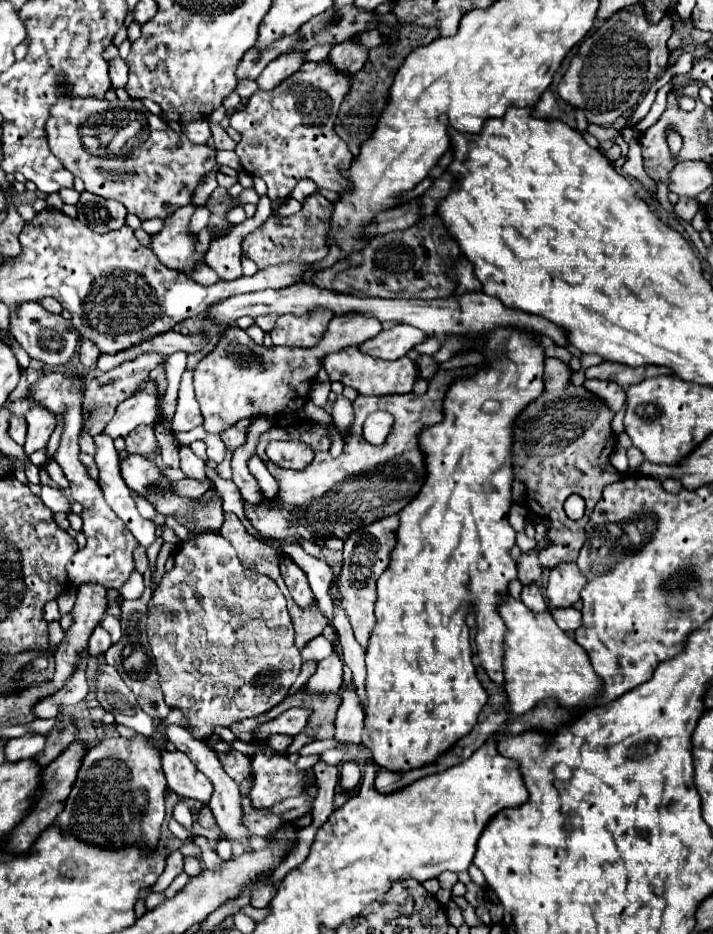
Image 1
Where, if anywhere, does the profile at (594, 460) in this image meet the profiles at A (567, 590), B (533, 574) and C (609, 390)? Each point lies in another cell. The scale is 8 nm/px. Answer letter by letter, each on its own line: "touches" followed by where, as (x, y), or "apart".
A: touches (563, 561)
B: touches (539, 552)
C: touches (598, 398)

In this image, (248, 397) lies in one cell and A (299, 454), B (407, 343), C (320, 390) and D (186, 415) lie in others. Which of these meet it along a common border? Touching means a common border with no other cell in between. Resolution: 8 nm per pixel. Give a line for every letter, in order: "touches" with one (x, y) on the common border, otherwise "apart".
A: apart
B: touches (370, 338)
C: touches (313, 382)
D: touches (196, 398)

